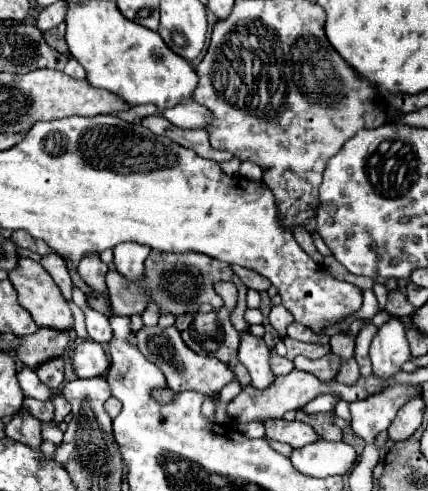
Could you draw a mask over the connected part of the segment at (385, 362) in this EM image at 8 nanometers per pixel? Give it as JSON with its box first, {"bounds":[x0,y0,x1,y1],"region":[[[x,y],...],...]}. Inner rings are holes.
{"bounds":[369,318,411,380],"region":[[[389,318],[377,330],[369,354],[373,362],[373,372],[381,380],[389,380],[401,370],[401,364],[411,358],[411,350],[405,338],[405,328],[399,318]]]}

